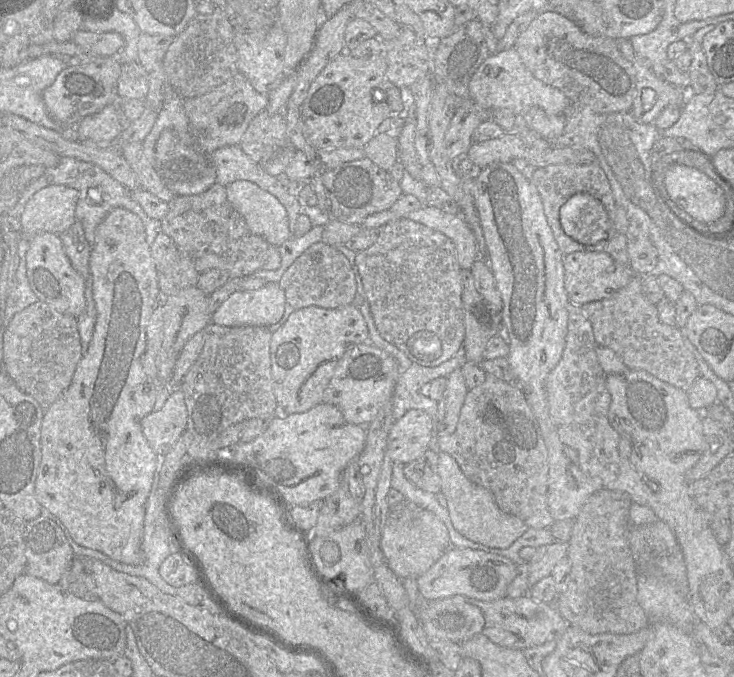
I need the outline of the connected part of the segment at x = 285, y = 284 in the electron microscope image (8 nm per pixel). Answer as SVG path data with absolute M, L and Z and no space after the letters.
M323 241L317 242L305 250L293 264L284 272L278 282L283 289L287 305L294 310L309 306L317 306L326 309L335 309L353 303L358 290L356 271L348 258L335 246Z

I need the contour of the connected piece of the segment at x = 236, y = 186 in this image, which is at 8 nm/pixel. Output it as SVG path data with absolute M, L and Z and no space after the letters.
M248 180L228 184L226 194L253 234L277 247L290 239L288 214L276 196Z

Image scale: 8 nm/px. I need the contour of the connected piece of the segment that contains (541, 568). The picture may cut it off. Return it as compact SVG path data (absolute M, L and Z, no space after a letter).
M554 541L536 549L535 554L528 562L528 583L532 587L539 580L550 576L555 565L568 553L567 543Z

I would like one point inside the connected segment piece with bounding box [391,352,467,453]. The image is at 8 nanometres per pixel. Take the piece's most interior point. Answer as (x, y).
(408, 394)

